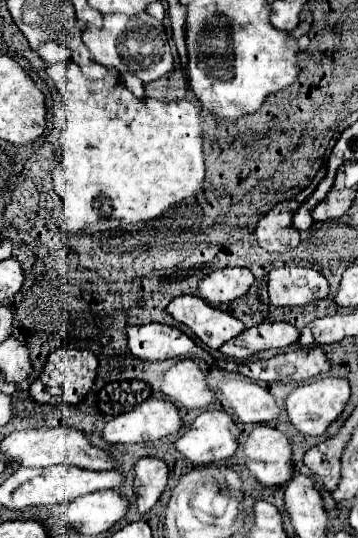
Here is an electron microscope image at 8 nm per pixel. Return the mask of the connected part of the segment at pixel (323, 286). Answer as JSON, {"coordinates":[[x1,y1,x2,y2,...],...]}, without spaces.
{"coordinates":[[279,267,267,275,267,305,293,307,329,297,329,281,311,267]]}

